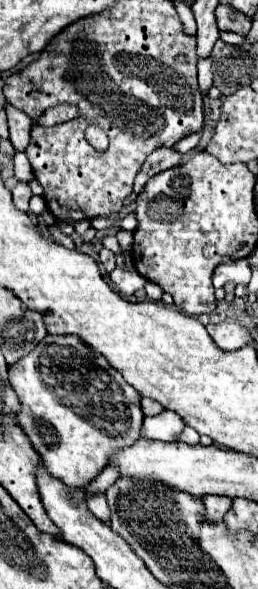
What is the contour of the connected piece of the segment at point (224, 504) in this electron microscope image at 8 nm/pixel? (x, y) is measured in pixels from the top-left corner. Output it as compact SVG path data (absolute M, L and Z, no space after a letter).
M205 496L203 504L205 504L205 520L219 522L225 516L225 512L231 508L231 498L225 498L225 496Z

